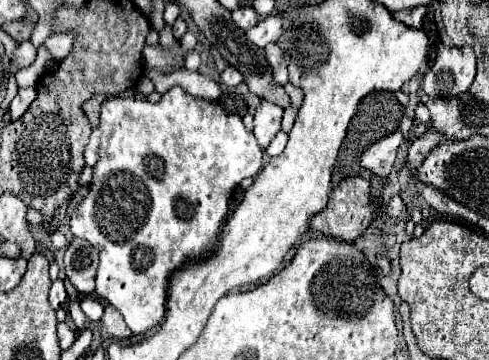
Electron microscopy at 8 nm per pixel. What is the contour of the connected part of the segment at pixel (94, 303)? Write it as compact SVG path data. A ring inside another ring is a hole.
M82 296L80 306L82 306L82 312L86 316L86 322L90 322L90 324L98 322L102 318L102 314L104 314L104 306L98 300L90 298L90 296Z

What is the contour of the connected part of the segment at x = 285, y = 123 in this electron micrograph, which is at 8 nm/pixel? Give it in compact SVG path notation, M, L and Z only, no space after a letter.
M293 105L288 106L284 110L284 115L281 124L281 131L289 133L296 119L298 109Z

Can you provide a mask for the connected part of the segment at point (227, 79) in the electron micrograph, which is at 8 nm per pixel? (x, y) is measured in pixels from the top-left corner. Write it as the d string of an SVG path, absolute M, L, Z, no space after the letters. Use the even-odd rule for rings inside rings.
M228 66L222 74L220 74L220 80L226 84L226 86L238 86L242 82L242 74L234 68L234 66Z

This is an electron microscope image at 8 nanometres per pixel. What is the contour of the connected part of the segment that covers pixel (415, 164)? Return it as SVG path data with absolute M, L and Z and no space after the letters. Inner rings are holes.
M432 128L432 130L428 130L422 138L414 140L414 142L410 144L407 155L410 170L414 171L422 164L424 156L426 156L434 146L438 146L440 138L442 138L442 132L434 132L434 128Z

